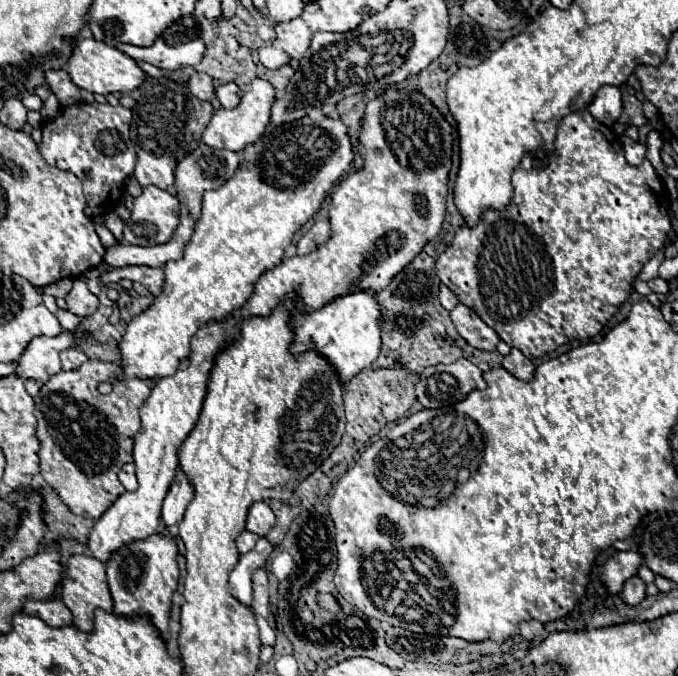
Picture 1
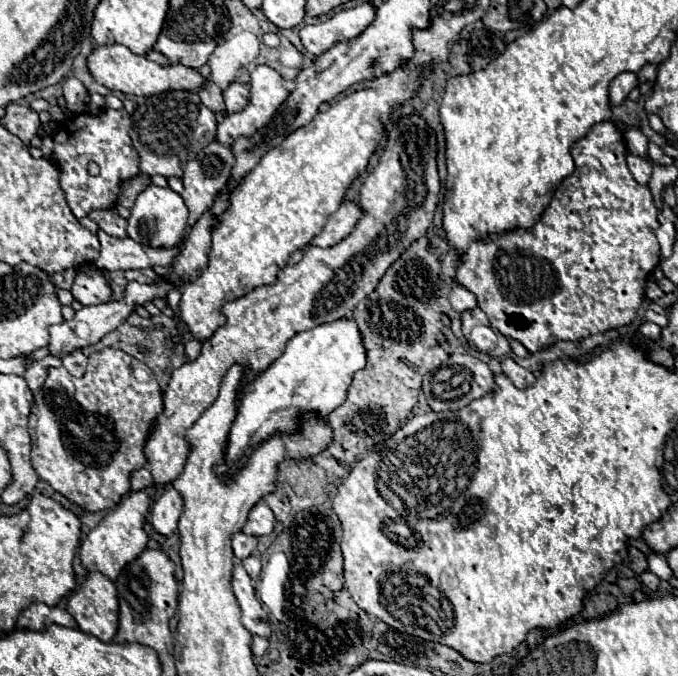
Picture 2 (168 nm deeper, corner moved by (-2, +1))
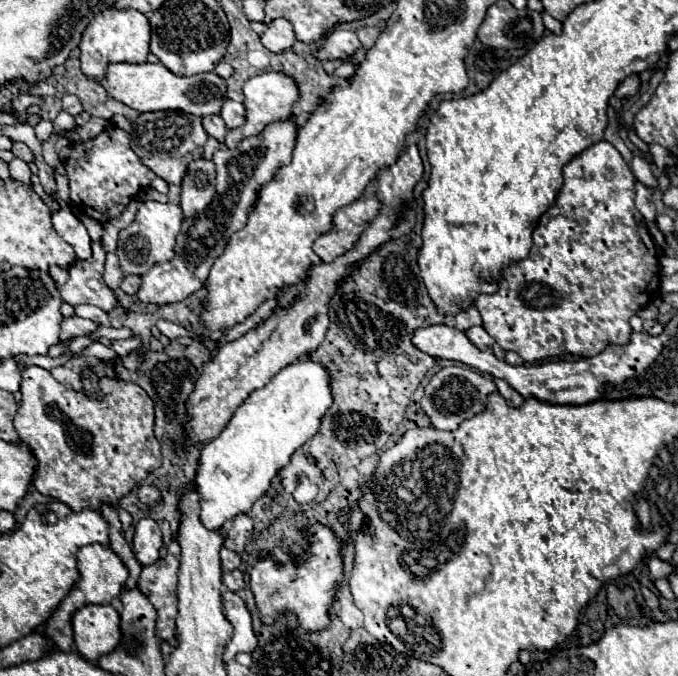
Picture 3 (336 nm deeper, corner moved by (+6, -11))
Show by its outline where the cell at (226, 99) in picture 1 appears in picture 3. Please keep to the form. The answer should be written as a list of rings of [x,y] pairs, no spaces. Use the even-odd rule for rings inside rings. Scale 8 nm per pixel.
[[[225,100],[221,108],[221,118],[227,128],[239,128],[245,124],[245,106],[241,102]]]

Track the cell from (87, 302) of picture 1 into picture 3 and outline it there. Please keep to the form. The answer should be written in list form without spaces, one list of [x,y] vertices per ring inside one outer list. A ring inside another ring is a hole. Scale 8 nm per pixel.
[[[91,244],[93,256],[89,260],[77,260],[69,270],[69,280],[59,286],[61,298],[71,306],[93,304],[105,312],[115,308],[117,298],[113,290],[103,282],[105,250],[101,244]]]

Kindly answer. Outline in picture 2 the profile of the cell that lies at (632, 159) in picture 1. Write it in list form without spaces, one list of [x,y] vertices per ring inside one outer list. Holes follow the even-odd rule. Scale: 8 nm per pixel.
[[[627,154],[627,164],[629,164],[629,170],[631,170],[631,174],[635,176],[635,180],[639,184],[647,184],[649,182],[653,166],[649,164],[647,158],[637,156],[637,154]]]

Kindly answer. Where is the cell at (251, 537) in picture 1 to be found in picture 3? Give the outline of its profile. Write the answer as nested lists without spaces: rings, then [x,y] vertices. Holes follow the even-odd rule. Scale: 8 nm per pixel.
[[[221,548],[221,568],[223,568],[223,572],[235,570],[235,568],[239,568],[239,564],[241,564],[241,558],[239,558],[237,552]]]

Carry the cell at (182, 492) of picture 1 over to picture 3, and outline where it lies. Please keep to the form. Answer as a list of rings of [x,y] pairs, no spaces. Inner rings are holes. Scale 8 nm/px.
[[[141,518],[135,526],[135,536],[133,536],[133,554],[139,560],[139,564],[141,566],[155,564],[159,560],[161,546],[163,540],[157,522],[151,518]]]

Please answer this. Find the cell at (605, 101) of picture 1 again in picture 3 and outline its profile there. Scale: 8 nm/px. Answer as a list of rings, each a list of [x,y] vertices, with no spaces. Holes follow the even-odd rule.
[[[631,74],[631,76],[627,76],[625,82],[617,88],[615,96],[617,96],[617,98],[629,98],[629,96],[633,96],[633,94],[639,90],[639,86],[641,86],[639,76],[637,76],[637,74]]]

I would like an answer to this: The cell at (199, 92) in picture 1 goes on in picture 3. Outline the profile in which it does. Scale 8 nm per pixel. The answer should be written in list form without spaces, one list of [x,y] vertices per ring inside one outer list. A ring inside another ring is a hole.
[[[205,116],[203,118],[203,128],[209,136],[213,136],[217,142],[225,144],[225,134],[227,134],[227,126],[221,120],[221,116]]]

